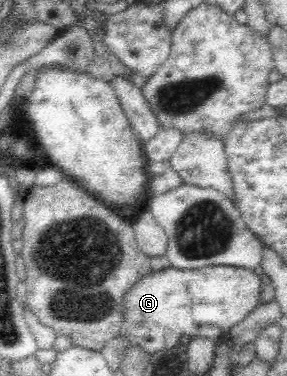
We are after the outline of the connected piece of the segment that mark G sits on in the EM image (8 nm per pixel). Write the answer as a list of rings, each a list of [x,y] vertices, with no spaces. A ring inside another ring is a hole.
[[[215,266],[181,270],[169,267],[153,271],[138,280],[125,295],[125,322],[120,334],[125,335],[131,345],[141,347],[150,355],[176,347],[182,334],[218,340],[226,337],[233,326],[241,324],[261,306],[261,285],[261,277],[251,268]]]

